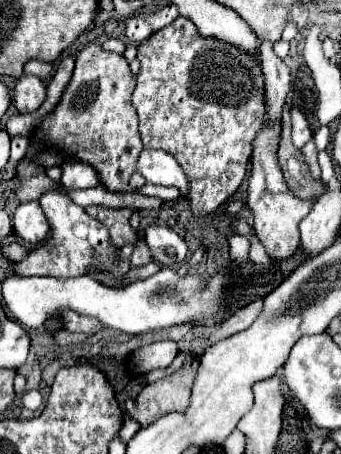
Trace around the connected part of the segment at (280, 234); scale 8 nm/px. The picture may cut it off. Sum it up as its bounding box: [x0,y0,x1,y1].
[247,100,317,260]

